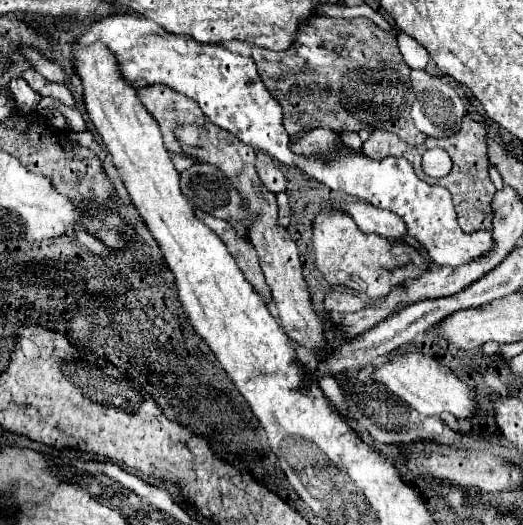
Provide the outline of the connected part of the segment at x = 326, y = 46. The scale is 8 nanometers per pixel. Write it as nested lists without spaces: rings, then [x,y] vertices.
[[[311,17],[311,21],[305,21],[299,27],[299,33],[291,51],[275,53],[275,51],[255,47],[251,57],[255,59],[257,71],[263,77],[269,93],[283,105],[283,123],[287,133],[291,135],[303,133],[315,127],[331,129],[337,135],[345,131],[359,131],[359,129],[365,129],[365,131],[387,129],[399,135],[409,145],[425,143],[425,133],[417,131],[411,119],[411,105],[415,101],[415,93],[411,89],[411,79],[409,79],[411,67],[401,57],[397,35],[393,35],[391,31],[379,29],[367,17],[355,17],[355,19]]]

